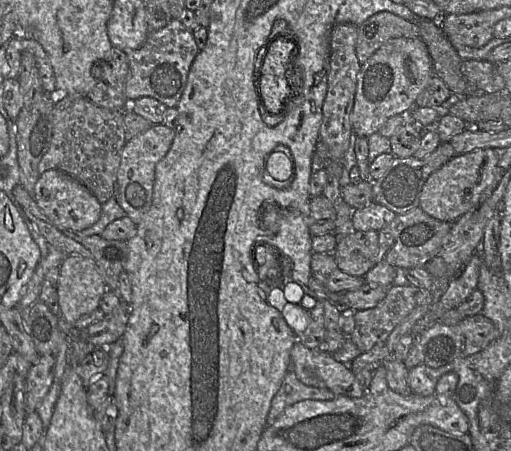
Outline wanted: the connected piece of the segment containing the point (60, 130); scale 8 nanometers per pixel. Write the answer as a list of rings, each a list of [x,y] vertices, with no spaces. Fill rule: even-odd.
[[[57,90],[58,101],[53,108],[53,128],[50,147],[38,165],[40,175],[48,170],[60,170],[67,173],[84,186],[104,204],[112,196],[117,181],[117,172],[121,161],[121,152],[126,144],[124,110],[112,110],[99,107],[80,95],[68,95],[67,91]]]

